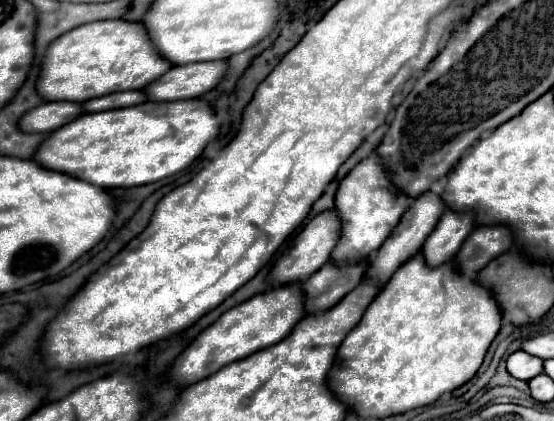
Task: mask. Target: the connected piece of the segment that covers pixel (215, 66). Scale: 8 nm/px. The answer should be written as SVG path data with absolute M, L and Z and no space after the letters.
M227 60L201 62L201 64L185 64L173 66L161 78L145 88L149 100L153 102L171 102L171 100L187 100L199 98L201 94L217 88L225 78L229 68Z

